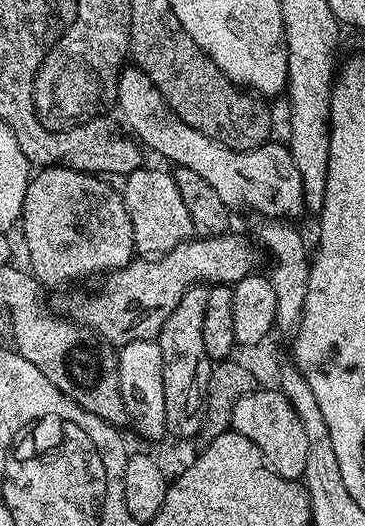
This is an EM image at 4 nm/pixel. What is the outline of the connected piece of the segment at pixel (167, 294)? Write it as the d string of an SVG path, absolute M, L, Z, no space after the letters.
M228 231L220 237L196 236L182 241L154 259L132 259L123 269L106 274L107 282L99 293L81 298L75 305L74 316L112 347L154 341L183 293L190 288L200 283L234 286L243 277L252 276L256 249L252 245L235 231Z

